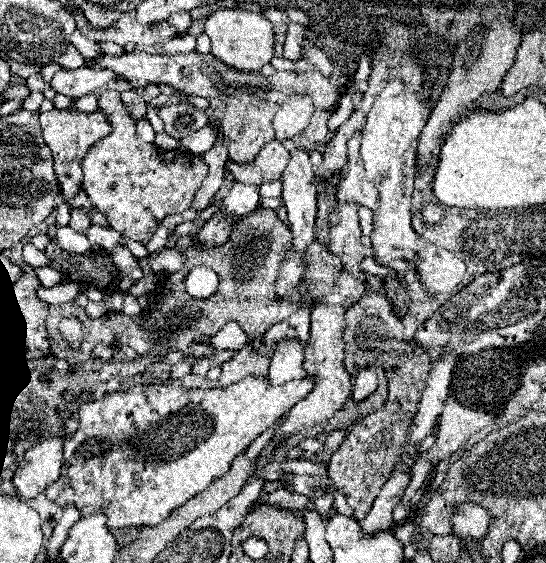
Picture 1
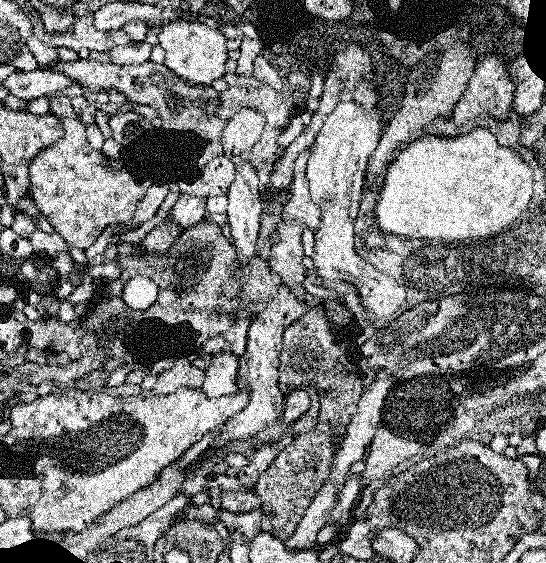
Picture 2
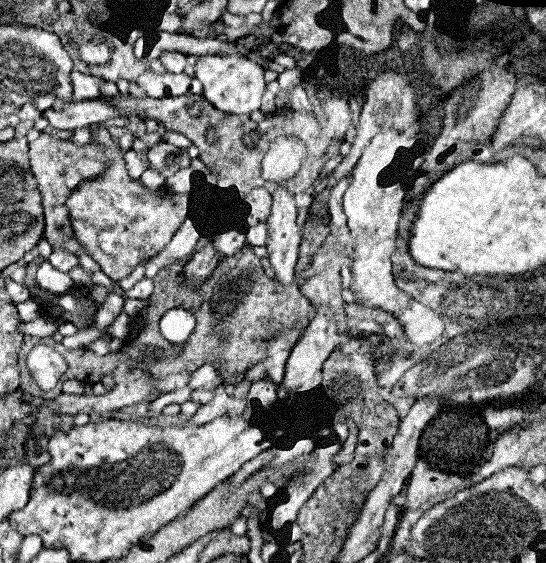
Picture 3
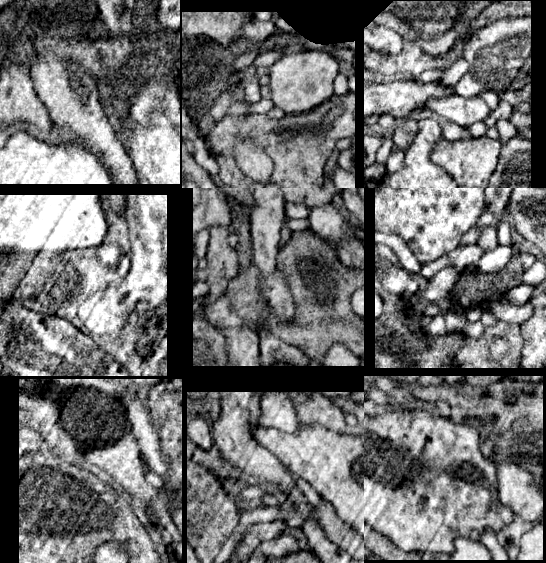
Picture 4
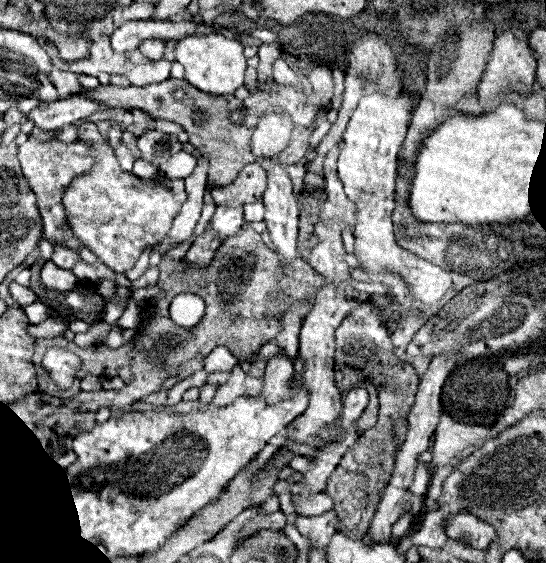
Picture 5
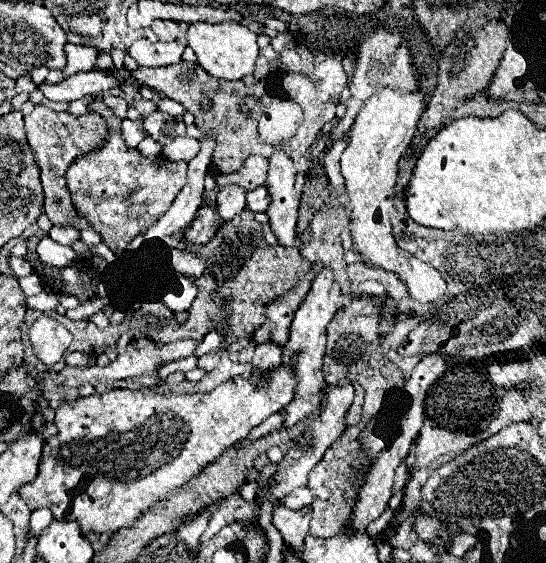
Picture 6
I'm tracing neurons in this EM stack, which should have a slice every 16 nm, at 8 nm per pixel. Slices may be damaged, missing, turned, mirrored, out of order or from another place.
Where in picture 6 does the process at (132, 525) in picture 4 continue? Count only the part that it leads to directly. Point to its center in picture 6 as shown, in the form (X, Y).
(507, 492)

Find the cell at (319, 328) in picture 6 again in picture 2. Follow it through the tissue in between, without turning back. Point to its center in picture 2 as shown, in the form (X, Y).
(266, 336)

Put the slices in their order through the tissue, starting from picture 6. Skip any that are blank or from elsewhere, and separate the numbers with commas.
6, 3, 5, 2, 1, 4

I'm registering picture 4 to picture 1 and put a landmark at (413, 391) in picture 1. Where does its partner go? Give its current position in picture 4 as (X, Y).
(165, 428)

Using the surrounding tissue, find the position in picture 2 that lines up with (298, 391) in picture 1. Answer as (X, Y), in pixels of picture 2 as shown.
(230, 408)

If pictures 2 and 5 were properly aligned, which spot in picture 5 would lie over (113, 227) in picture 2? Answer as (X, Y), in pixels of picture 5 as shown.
(153, 247)

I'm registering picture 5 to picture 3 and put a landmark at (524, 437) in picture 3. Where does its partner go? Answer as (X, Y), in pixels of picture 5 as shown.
(545, 379)

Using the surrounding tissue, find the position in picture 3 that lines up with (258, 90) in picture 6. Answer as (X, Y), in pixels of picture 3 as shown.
(264, 125)

